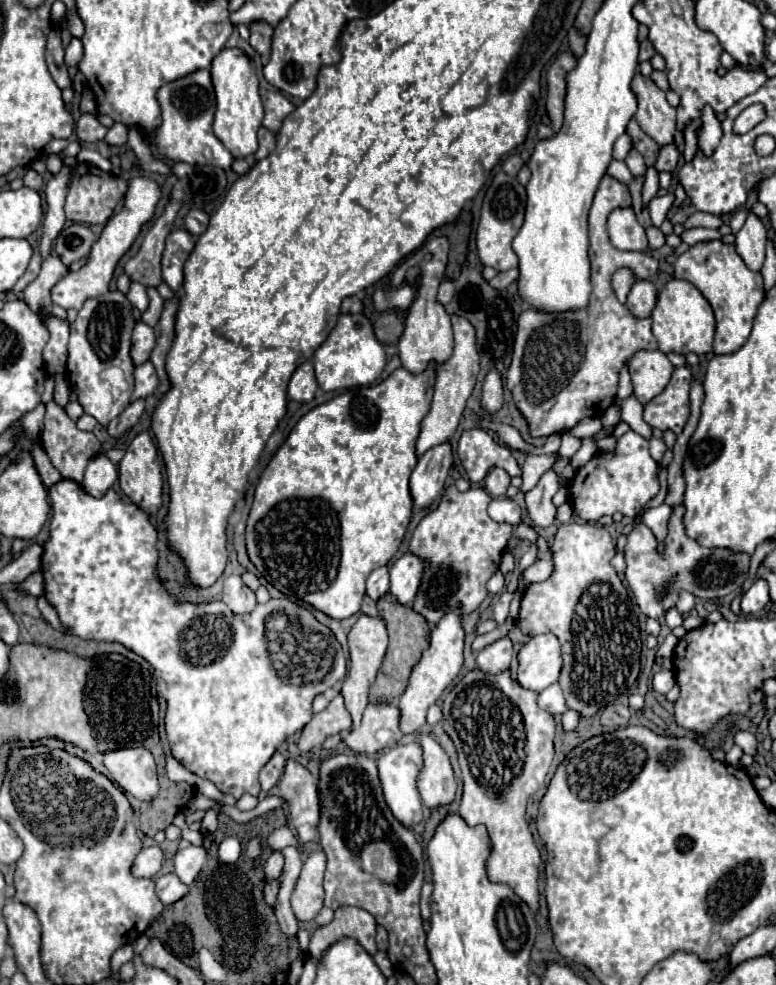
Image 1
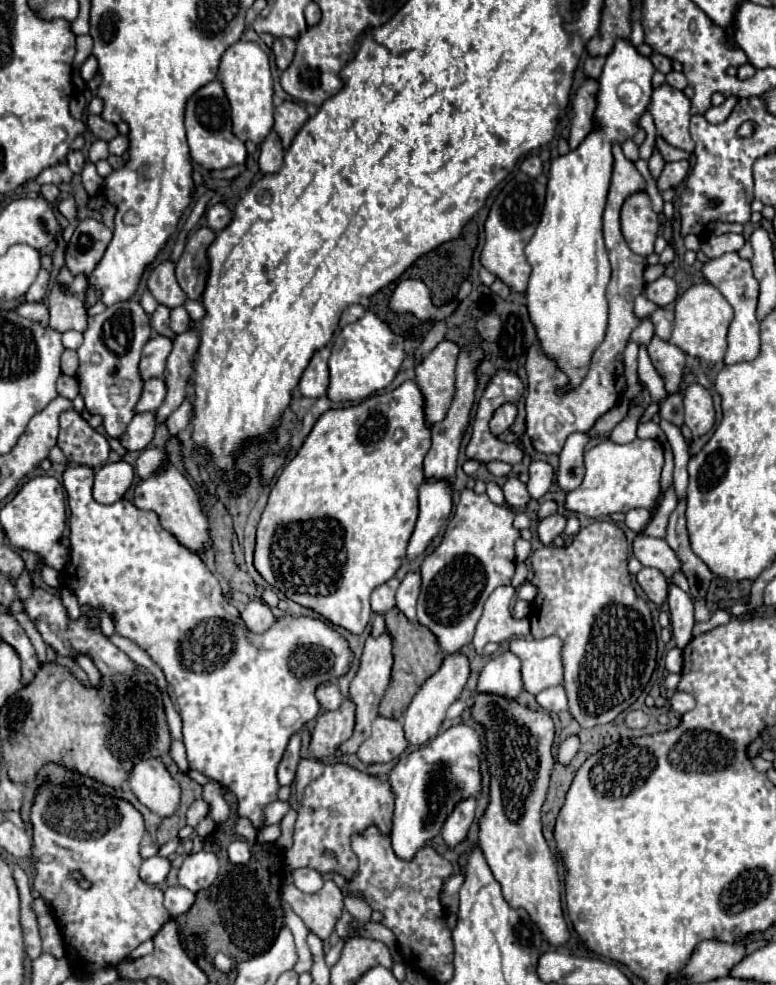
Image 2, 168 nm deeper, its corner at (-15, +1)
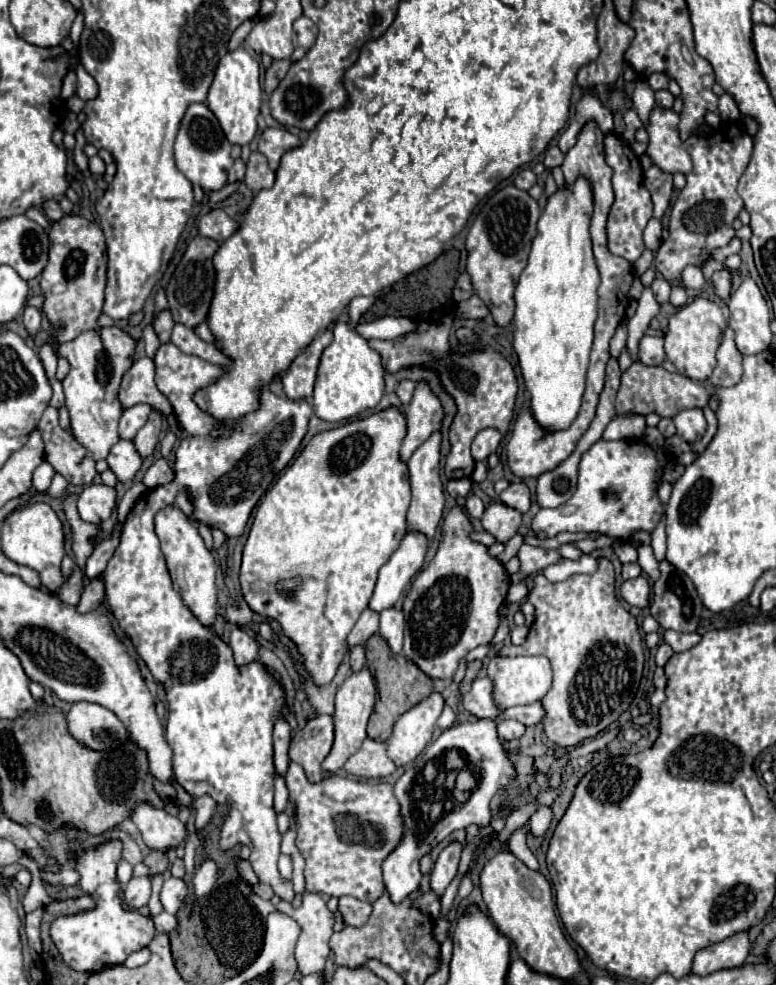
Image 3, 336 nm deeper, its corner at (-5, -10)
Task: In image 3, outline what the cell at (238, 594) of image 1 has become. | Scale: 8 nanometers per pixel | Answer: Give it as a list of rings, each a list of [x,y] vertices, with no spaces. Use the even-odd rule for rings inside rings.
[[[233,629],[231,631],[231,641],[229,641],[229,647],[233,651],[233,657],[235,657],[235,663],[237,667],[243,667],[247,663],[253,663],[257,659],[257,643],[255,639],[243,631],[243,629]]]

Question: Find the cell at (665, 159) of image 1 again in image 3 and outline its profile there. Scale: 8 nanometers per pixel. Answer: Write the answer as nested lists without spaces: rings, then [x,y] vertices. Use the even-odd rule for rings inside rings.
[[[651,165],[645,171],[645,187],[649,189],[651,197],[653,197],[653,217],[661,219],[663,213],[669,207],[671,201],[671,193],[673,193],[673,175],[663,173],[657,165]]]

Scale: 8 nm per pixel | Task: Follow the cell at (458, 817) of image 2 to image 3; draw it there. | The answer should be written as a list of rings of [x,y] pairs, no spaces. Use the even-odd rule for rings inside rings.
[[[451,843],[439,853],[439,857],[435,861],[435,867],[433,867],[433,873],[431,873],[431,891],[437,897],[441,897],[445,893],[447,885],[457,875],[459,855],[461,855],[461,845],[459,843]]]

